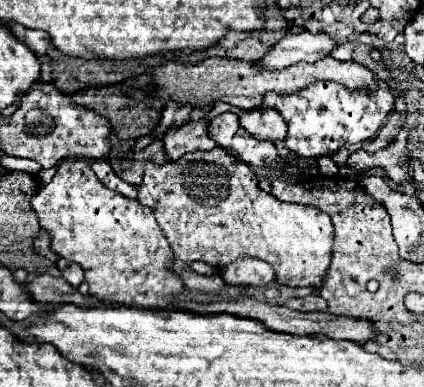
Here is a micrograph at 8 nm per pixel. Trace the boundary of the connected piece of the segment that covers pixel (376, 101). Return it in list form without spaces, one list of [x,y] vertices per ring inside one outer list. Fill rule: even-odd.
[[[318,81],[292,95],[266,93],[264,103],[276,109],[288,125],[286,149],[298,157],[318,157],[326,155],[328,149],[336,151],[342,145],[356,145],[374,137],[394,108],[394,95],[384,81],[380,81],[380,89],[368,93],[350,91],[332,81]]]

